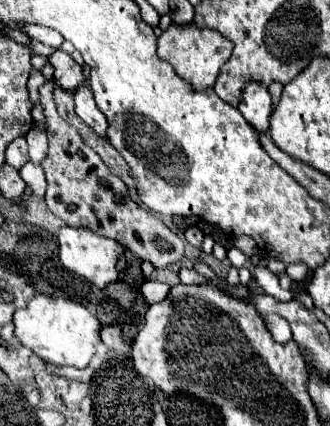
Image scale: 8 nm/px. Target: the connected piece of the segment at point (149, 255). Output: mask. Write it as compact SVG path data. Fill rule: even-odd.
M46 81L40 87L40 95L50 143L48 155L42 161L42 169L48 181L48 209L70 227L82 227L100 237L118 241L136 257L154 263L154 267L168 267L170 263L180 261L184 255L184 243L178 239L178 235L174 235L152 211L146 211L138 203L134 203L128 195L126 183L108 171L100 155L86 145L76 127L58 117L54 103L54 83Z

